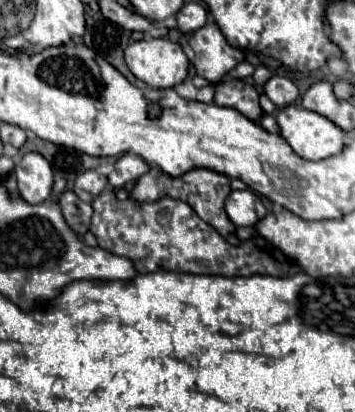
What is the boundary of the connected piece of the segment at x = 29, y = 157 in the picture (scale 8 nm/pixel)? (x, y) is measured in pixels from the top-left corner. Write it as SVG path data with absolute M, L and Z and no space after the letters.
M27 152L18 164L19 194L29 204L39 204L49 198L53 186L53 170L47 158L39 152Z

